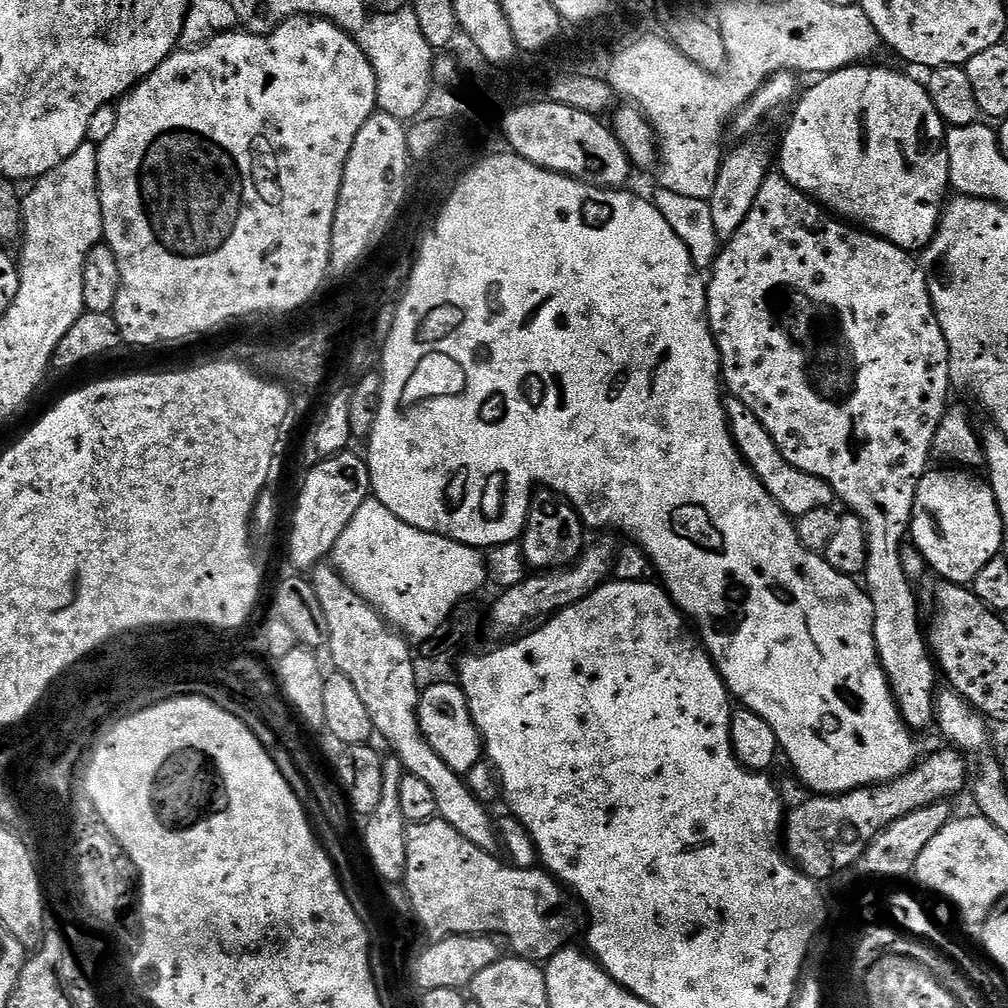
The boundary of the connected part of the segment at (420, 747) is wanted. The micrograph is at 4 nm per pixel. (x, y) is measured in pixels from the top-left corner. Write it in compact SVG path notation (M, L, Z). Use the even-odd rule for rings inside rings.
M317 566L311 569L310 583L318 602L322 602L322 614L326 614L328 642L326 652L332 655L331 667L346 674L362 698L370 714L370 722L376 727L375 735L381 736L392 747L399 767L409 776L422 778L434 794L436 816L445 820L466 842L474 842L478 850L495 853L501 847L497 821L492 820L489 805L474 798L468 789L467 779L461 773L450 770L446 762L426 742L420 729L418 706L422 684L416 681L416 668L412 665L409 641L397 632L371 604L360 597L340 577L332 566Z

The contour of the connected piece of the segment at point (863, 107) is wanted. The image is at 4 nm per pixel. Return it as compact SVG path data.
M853 66L840 68L836 72L827 73L808 93L801 95L791 109L792 121L784 132L784 141L780 144L779 175L785 176L794 187L802 190L807 196L815 199L816 203L827 208L829 212L863 231L880 236L886 242L897 244L903 252L919 253L927 248L928 243L936 237L936 228L940 225L941 215L946 207L946 197L950 192L948 179L948 145L946 143L946 125L944 119L934 110L934 102L930 98L927 87L892 68L864 68L868 66Z

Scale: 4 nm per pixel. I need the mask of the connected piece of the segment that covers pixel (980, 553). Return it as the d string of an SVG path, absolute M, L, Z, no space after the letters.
M941 468L929 469L919 480L915 494L912 525L909 528L913 547L924 557L925 563L950 584L971 585L986 562L990 562L1001 553L1006 537L1002 534L1002 520L994 499L994 492L987 479L976 477L967 469Z

